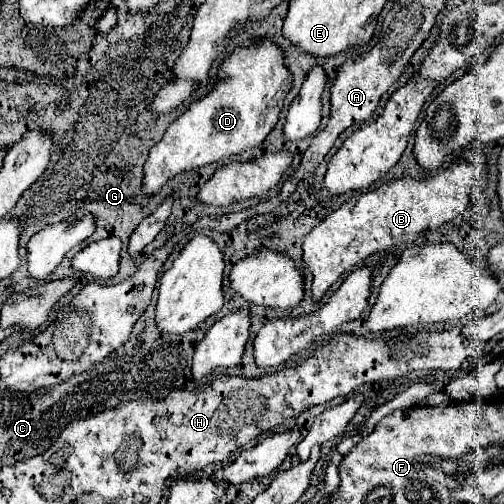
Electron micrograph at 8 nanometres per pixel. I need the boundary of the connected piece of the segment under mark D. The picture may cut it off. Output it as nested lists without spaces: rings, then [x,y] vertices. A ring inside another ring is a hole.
[[[264,38],[254,46],[234,50],[218,70],[216,88],[178,116],[166,130],[164,138],[150,148],[150,156],[144,164],[144,196],[158,194],[170,178],[182,172],[260,148],[276,126],[290,88],[292,76],[282,64],[282,50],[274,42]]]

